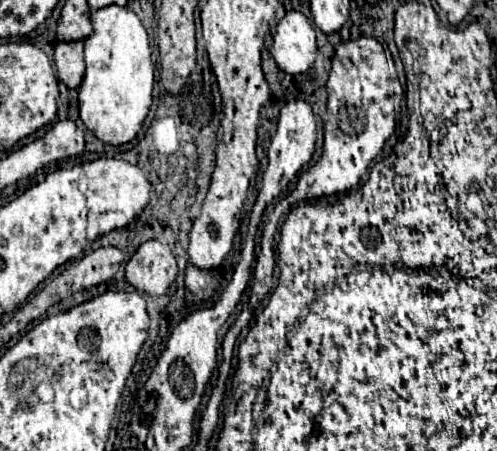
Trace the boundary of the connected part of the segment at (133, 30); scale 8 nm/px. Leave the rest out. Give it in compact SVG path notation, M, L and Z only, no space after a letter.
M108 5L92 11L94 33L84 41L86 75L78 89L80 119L104 143L122 145L136 137L152 105L154 63L148 33L128 7Z

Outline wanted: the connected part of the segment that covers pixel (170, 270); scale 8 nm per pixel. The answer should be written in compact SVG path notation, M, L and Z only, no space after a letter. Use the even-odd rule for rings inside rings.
M146 241L126 263L126 281L152 297L160 297L178 273L172 251L160 241Z

